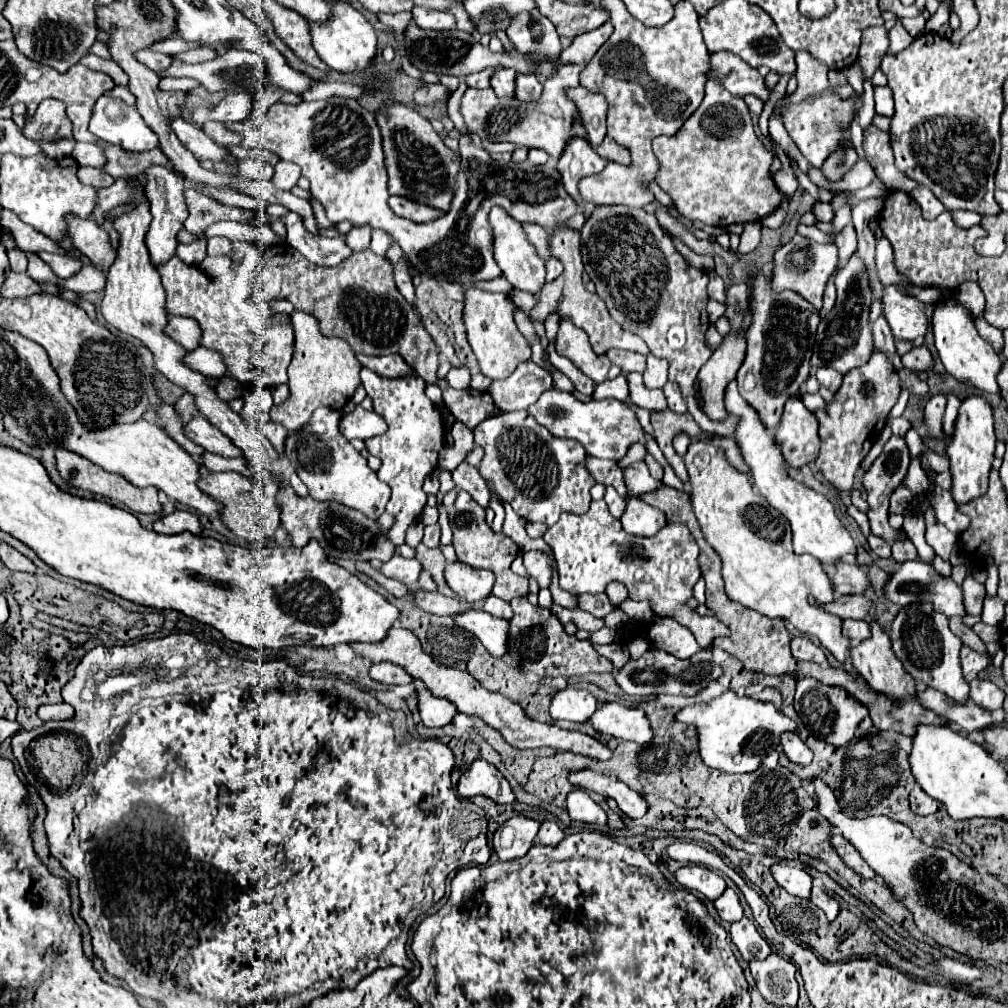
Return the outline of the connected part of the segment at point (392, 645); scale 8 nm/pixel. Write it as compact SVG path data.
M392 626L392 630L388 630L388 638L384 638L384 642L376 642L376 644L358 644L358 642L354 642L350 646L354 648L354 652L358 656L364 656L364 658L368 658L372 662L392 662L392 664L404 668L412 678L422 680L432 694L450 700L460 712L482 718L490 728L498 730L502 734L502 738L514 748L532 750L532 748L550 746L550 748L556 748L556 750L568 750L568 752L574 752L574 754L600 758L600 760L608 760L612 756L612 752L600 740L596 740L596 738L592 738L588 734L582 734L582 732L562 730L562 728L552 726L552 724L542 724L542 722L530 720L516 702L508 700L506 696L502 696L498 692L488 692L468 672L462 672L458 668L446 668L446 666L440 666L440 664L432 662L432 658L422 652L418 638L406 628Z

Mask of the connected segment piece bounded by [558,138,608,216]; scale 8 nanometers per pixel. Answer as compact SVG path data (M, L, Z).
M572 138L572 142L568 142L568 146L564 148L564 154L558 160L558 170L562 174L564 188L584 208L586 216L590 214L592 206L582 202L582 198L578 194L578 180L584 176L598 174L606 166L608 166L608 160L600 158L584 138Z

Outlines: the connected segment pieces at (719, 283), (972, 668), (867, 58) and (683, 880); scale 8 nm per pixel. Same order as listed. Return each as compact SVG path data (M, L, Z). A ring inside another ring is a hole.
M710 270L708 276L710 276L710 282L708 282L708 296L724 304L724 280L722 280L718 274L714 274L714 270Z
M962 646L962 652L960 652L960 664L962 664L962 672L964 676L968 674L978 674L982 670L986 670L990 664L992 664L992 656L982 656L974 650L968 650L968 646Z
M880 26L880 28L868 28L862 36L858 64L862 66L866 78L872 78L872 74L880 66L882 56L886 54L886 48L888 48L888 36L886 34L888 32L884 30L884 26Z
M696 864L684 866L684 868L678 868L674 876L684 888L692 892L700 892L708 900L716 900L726 890L724 878L706 866L696 866Z

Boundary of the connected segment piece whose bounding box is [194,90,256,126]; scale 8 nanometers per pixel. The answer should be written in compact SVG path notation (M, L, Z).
M240 90L228 94L218 106L214 108L196 108L194 120L202 126L208 120L230 120L230 122L242 122L252 114L252 98L256 92L252 90Z

